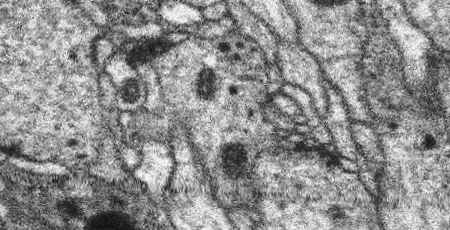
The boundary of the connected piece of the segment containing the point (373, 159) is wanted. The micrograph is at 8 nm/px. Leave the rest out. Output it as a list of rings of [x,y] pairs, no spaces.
[[[352,121],[350,127],[353,138],[367,159],[368,167],[376,177],[380,176],[384,165],[384,156],[373,127],[368,123],[362,123],[362,121]]]

